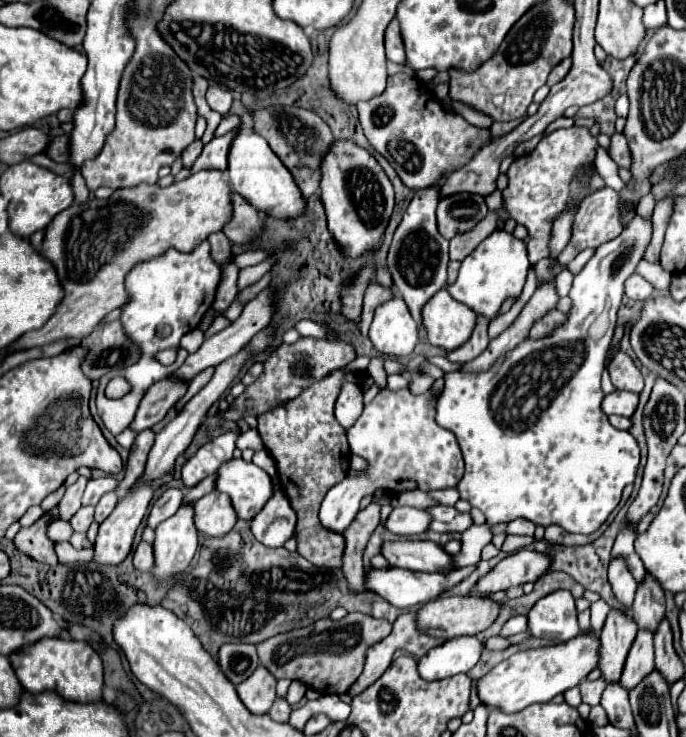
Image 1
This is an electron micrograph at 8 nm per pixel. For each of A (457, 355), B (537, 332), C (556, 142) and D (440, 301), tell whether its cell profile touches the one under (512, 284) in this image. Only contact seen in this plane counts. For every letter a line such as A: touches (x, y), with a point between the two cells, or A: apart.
A: touches (483, 318)
B: apart
C: touches (527, 254)
D: touches (460, 302)

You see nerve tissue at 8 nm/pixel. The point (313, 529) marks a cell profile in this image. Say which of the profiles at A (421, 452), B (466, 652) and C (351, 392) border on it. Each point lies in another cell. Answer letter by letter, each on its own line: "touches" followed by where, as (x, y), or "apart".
A: touches (320, 506)
B: apart
C: touches (335, 401)

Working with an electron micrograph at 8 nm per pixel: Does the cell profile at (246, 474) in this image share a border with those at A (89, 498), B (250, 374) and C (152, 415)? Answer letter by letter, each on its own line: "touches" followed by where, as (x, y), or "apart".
A: apart
B: apart
C: apart

